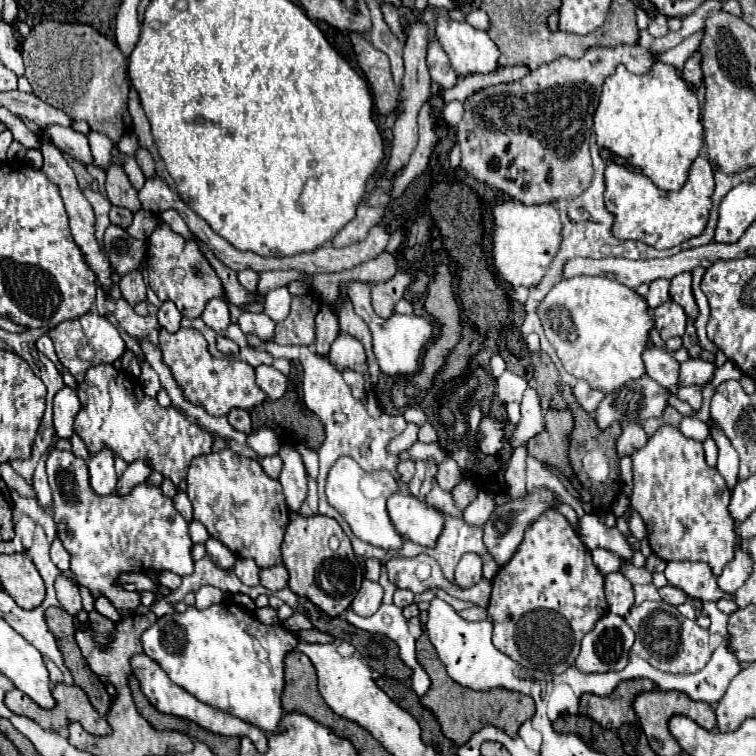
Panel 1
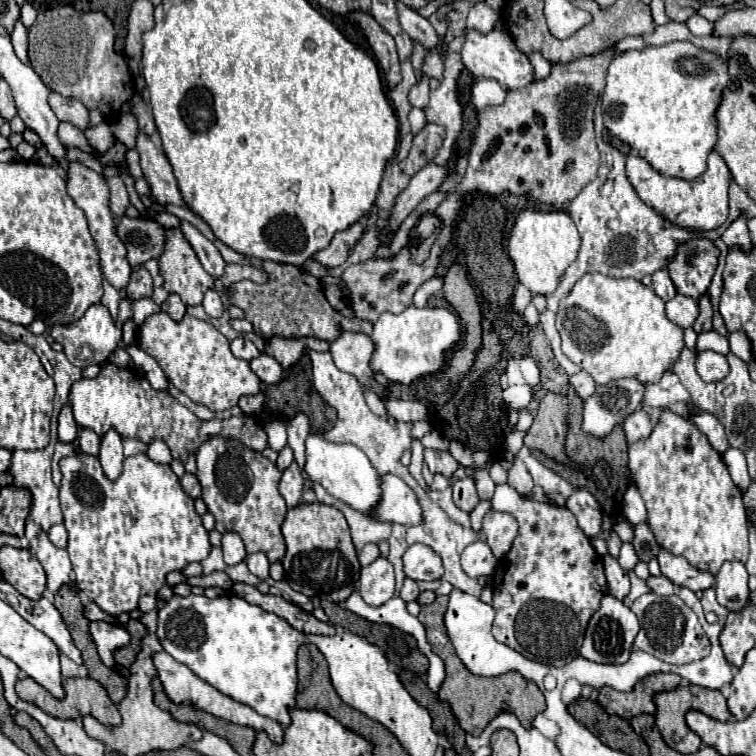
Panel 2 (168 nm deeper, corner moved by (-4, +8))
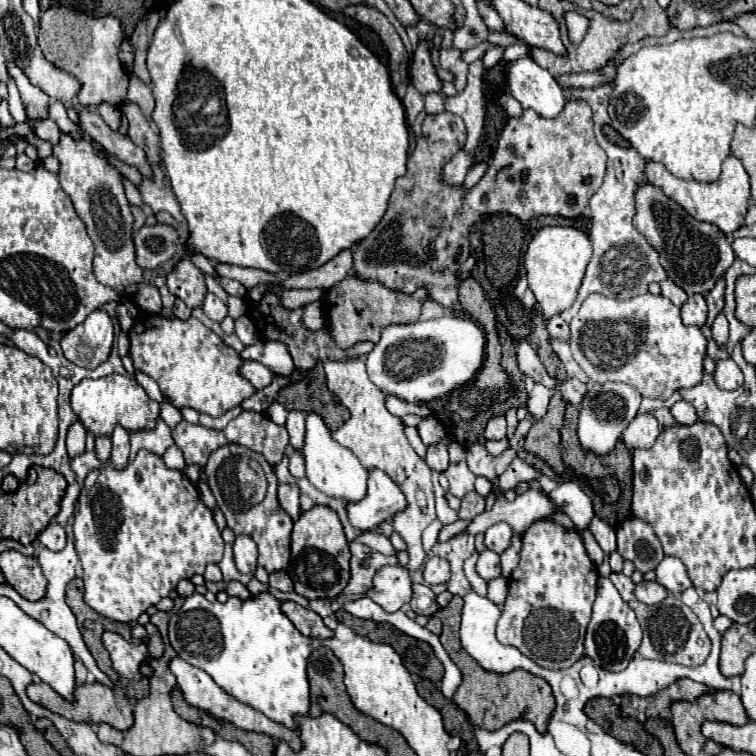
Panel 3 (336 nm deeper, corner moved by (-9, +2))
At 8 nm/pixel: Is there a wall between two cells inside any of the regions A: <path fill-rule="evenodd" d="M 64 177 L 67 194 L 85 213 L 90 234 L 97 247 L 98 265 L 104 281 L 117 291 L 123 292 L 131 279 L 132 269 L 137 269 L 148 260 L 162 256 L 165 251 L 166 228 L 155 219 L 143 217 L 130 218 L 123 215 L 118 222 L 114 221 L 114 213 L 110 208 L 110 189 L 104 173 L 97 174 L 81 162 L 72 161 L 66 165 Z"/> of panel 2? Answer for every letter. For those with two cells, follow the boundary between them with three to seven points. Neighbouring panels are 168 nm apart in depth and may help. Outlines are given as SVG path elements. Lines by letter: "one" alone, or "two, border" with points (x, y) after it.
A: two, border (117, 222), (115, 231), (124, 245), (127, 261), (132, 268)

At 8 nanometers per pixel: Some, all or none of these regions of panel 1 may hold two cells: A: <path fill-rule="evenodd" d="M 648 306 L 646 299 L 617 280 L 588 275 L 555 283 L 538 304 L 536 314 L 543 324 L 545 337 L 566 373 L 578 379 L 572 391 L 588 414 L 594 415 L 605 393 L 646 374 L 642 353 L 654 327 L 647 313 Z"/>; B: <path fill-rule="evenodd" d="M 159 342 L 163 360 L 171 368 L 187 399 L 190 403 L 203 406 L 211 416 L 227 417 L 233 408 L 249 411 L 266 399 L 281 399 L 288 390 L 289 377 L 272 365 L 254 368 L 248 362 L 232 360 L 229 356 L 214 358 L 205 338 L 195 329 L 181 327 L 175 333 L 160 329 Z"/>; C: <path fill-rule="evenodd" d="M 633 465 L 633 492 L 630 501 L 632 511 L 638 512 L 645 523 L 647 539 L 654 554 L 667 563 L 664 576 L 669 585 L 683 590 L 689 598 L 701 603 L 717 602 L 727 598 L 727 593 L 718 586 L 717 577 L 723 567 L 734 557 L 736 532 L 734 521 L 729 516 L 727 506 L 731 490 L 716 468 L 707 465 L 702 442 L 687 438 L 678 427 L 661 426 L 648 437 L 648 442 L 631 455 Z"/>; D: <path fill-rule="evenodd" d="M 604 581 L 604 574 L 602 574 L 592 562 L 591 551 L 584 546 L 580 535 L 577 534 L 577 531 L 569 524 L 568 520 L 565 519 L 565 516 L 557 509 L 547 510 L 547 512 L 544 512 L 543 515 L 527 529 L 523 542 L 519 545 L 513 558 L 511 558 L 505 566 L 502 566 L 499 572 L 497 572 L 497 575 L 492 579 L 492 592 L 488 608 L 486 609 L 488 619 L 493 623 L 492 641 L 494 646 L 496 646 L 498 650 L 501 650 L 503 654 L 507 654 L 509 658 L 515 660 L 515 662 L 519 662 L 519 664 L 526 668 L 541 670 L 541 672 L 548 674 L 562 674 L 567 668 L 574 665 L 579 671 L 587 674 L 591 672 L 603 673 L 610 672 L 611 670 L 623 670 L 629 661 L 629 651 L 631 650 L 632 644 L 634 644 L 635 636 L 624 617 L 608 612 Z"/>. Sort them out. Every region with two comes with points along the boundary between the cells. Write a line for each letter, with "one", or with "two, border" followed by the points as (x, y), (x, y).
A: two, border (578, 379), (584, 379), (604, 393)
B: two, border (255, 368), (255, 383), (267, 398)
C: two, border (668, 563), (671, 560), (704, 561), (716, 577)
D: two, border (607, 610), (580, 640), (579, 651), (574, 661), (575, 664)

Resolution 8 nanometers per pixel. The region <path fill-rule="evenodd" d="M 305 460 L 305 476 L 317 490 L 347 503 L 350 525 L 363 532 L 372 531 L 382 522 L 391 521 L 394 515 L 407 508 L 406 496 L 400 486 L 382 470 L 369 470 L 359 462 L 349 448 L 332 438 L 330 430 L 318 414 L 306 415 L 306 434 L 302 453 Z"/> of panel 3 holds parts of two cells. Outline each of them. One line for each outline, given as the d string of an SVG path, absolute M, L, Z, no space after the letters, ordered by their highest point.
M318 414L306 415L306 434L302 453L305 460L305 476L317 490L346 503L360 502L366 498L369 469L359 462L349 448L341 446L332 438L330 430Z
M382 470L369 471L366 498L347 503L350 525L363 532L372 531L382 522L391 521L405 508L406 496L400 486Z

